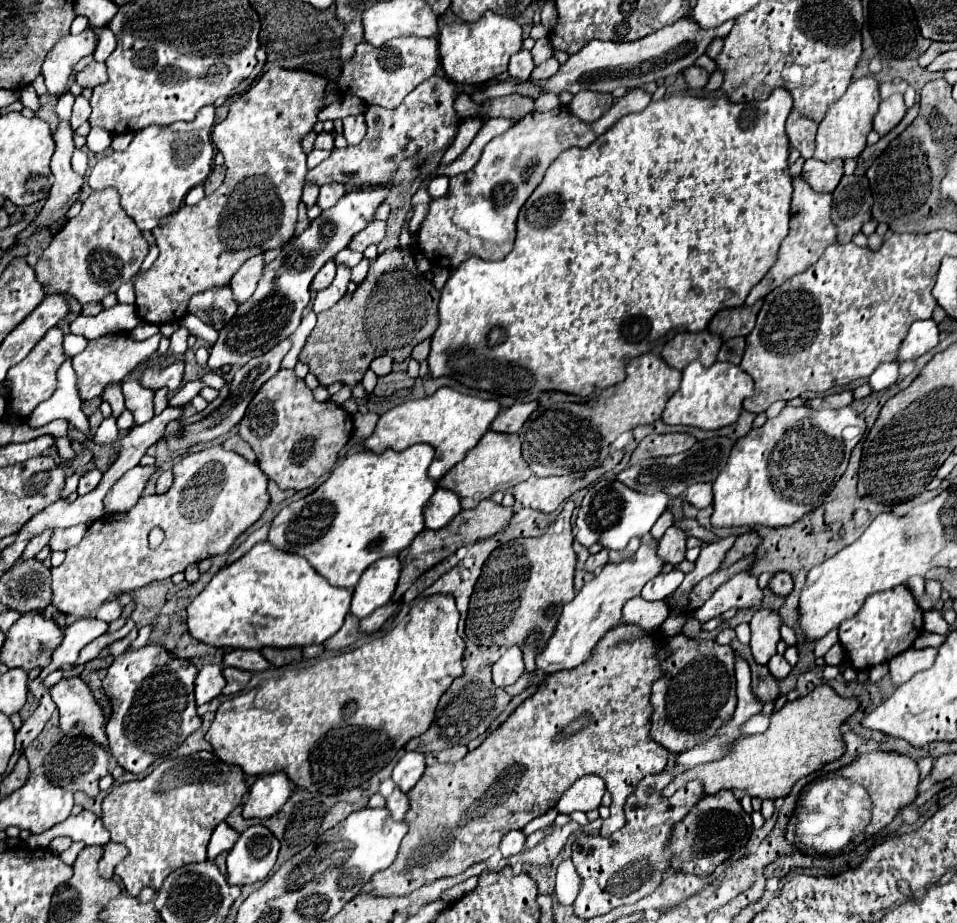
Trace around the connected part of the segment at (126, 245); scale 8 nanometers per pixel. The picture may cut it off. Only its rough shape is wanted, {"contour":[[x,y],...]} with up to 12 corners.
{"contour":[[94,191],[34,271],[46,295],[102,301],[148,243],[118,191]]}

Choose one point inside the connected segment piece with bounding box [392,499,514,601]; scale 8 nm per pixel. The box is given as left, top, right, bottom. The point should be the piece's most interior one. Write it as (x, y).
(430, 547)

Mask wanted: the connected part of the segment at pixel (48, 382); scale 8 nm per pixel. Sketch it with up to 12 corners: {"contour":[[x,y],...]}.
{"contour":[[54,327],[8,371],[8,405],[26,419],[52,397],[64,333]]}

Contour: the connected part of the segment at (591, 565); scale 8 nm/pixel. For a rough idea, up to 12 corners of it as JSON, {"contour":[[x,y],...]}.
{"contour":[[608,551],[590,555],[586,571],[594,573],[608,563]]}

